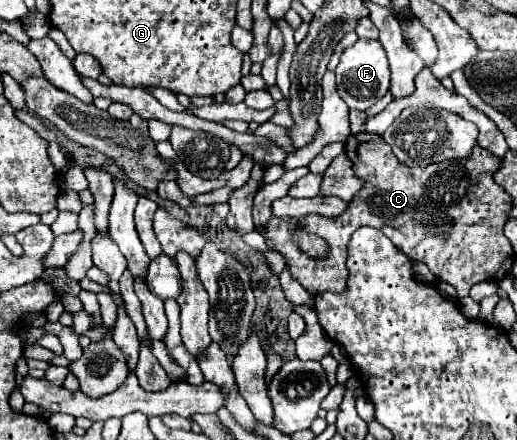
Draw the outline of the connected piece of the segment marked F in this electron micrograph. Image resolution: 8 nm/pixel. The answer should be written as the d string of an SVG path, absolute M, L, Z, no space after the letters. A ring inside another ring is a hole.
M359 38L353 46L345 48L339 66L335 68L335 74L337 74L339 96L345 100L349 108L367 110L389 90L389 64L379 40Z

